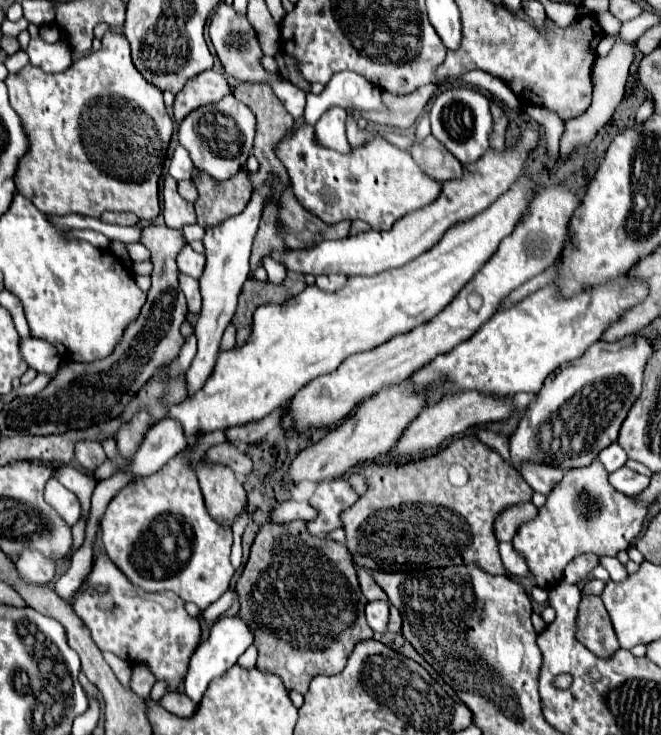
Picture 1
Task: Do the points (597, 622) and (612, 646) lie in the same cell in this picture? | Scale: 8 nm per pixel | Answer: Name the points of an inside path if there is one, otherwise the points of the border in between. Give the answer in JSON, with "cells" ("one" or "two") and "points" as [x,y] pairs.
{"cells":"one","points":[[612,645]]}

